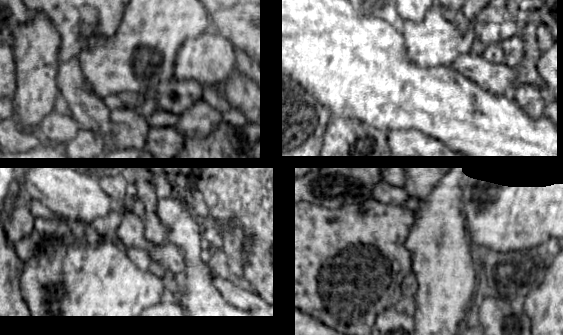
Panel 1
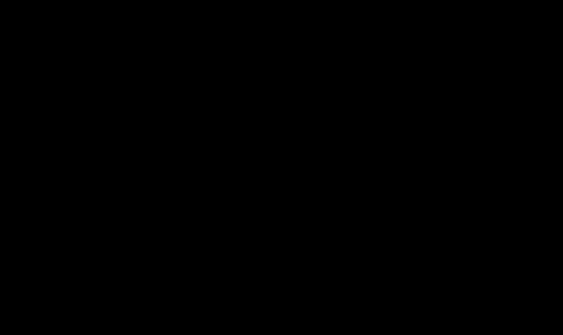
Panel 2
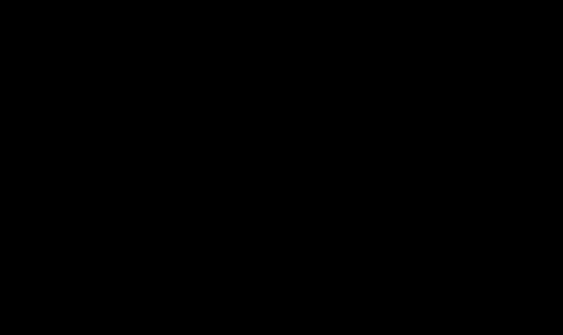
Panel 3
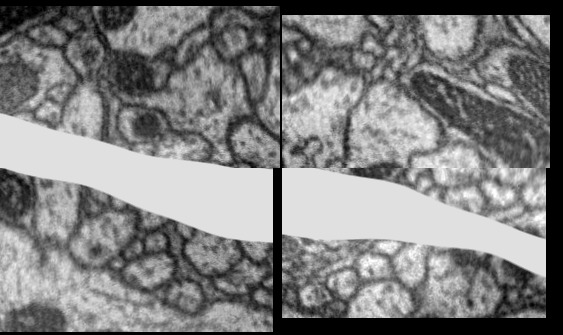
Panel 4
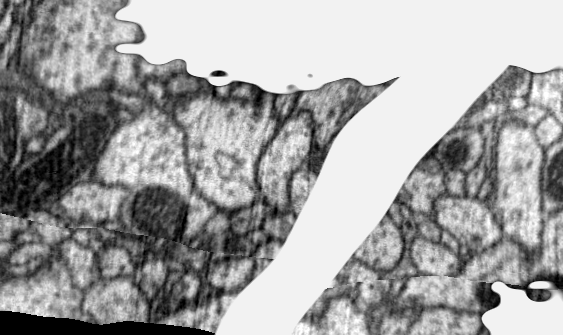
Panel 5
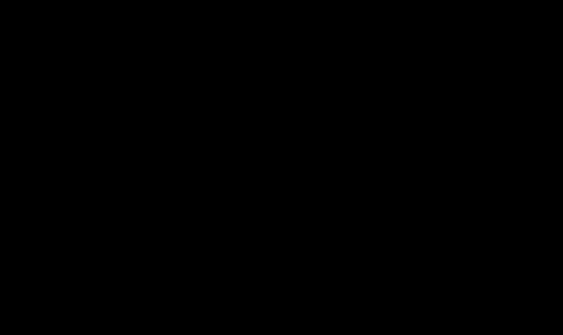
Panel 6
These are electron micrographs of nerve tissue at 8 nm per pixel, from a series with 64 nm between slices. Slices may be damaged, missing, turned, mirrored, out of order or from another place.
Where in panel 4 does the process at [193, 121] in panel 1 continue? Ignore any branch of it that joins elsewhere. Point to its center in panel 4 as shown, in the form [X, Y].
[466, 200]

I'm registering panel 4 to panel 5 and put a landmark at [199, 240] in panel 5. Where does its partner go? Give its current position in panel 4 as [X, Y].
[326, 255]

